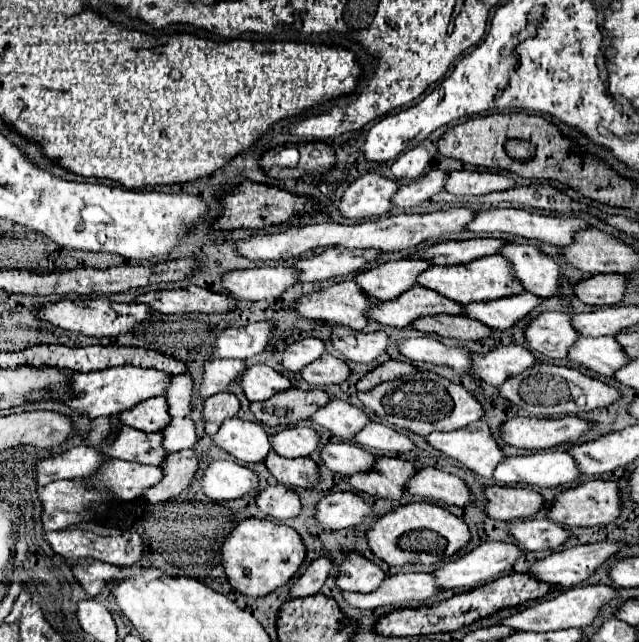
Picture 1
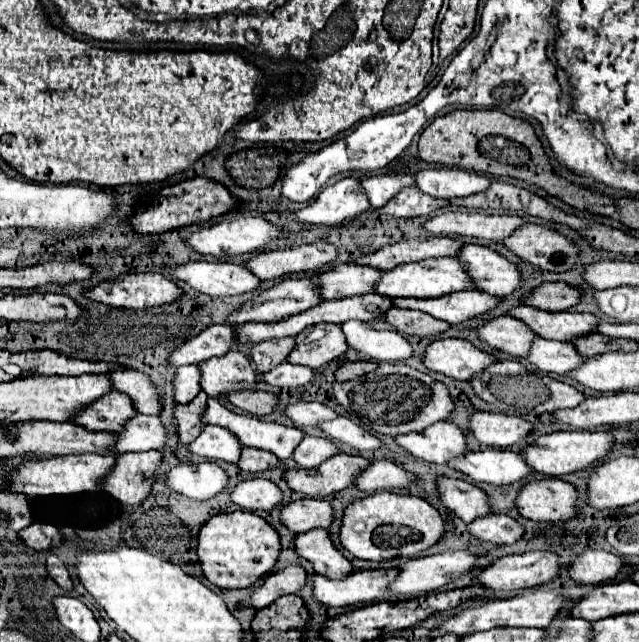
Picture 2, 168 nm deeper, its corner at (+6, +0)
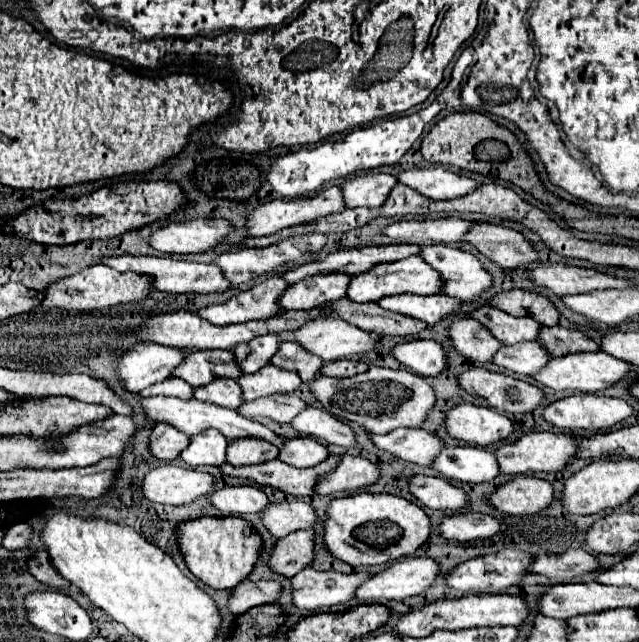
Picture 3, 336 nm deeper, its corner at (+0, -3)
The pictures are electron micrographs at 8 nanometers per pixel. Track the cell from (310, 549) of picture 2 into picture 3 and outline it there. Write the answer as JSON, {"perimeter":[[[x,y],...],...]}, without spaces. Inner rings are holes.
{"perimeter":[[[295,531],[277,541],[269,565],[275,573],[293,577],[297,571],[309,567],[315,559],[315,531]]]}

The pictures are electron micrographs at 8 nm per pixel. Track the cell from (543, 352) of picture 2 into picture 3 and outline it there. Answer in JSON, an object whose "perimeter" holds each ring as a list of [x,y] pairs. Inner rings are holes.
{"perimeter":[[[537,341],[501,347],[493,357],[495,365],[523,375],[535,375],[541,367],[545,367],[545,363],[549,363],[549,359],[551,355],[545,355],[545,347],[541,347]]]}

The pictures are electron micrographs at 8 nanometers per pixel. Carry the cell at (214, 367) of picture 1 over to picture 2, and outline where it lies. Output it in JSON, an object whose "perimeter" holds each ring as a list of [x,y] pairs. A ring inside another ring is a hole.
{"perimeter":[[[183,366],[175,370],[173,378],[173,398],[179,404],[189,404],[197,394],[199,388],[199,368],[195,366]]]}

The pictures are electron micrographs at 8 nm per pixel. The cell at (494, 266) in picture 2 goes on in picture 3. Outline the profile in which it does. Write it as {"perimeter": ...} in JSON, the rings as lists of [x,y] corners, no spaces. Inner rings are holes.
{"perimeter":[[[429,245],[421,249],[421,257],[441,273],[445,295],[461,301],[479,299],[493,285],[491,273],[469,251],[449,245]]]}

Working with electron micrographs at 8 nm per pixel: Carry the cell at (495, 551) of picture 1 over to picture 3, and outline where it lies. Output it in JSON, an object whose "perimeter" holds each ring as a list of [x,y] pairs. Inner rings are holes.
{"perimeter":[[[407,557],[375,573],[357,589],[357,599],[373,603],[379,599],[407,599],[425,593],[439,577],[439,563],[429,557]]]}

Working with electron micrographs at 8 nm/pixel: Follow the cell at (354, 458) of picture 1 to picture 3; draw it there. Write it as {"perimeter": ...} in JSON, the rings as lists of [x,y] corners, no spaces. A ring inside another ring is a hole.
{"perimeter":[[[313,437],[287,439],[279,451],[279,459],[293,467],[315,467],[329,457],[327,447],[323,447]]]}

